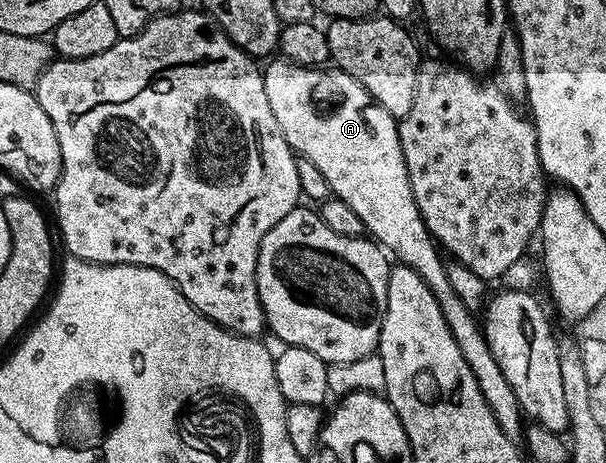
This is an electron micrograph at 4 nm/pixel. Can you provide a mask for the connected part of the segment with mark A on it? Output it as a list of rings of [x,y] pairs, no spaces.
[[[281,58],[271,59],[267,64],[270,65],[265,65],[264,68],[264,90],[268,94],[268,106],[272,106],[272,114],[276,114],[276,122],[280,122],[280,130],[290,147],[301,159],[312,162],[312,166],[316,166],[316,170],[324,174],[331,193],[348,202],[352,210],[356,210],[360,222],[364,222],[366,232],[397,263],[416,270],[416,274],[424,278],[424,286],[428,286],[436,302],[440,302],[440,310],[444,314],[444,320],[448,322],[448,330],[452,330],[452,338],[456,338],[456,346],[460,346],[460,354],[464,354],[464,362],[468,362],[468,370],[472,370],[472,378],[476,378],[476,386],[480,386],[480,394],[484,394],[484,402],[488,402],[488,410],[492,410],[496,426],[504,430],[509,440],[521,441],[524,436],[524,413],[520,402],[516,402],[516,394],[512,394],[508,378],[504,378],[496,358],[492,358],[479,317],[470,312],[461,301],[460,295],[452,290],[445,272],[447,261],[426,228],[424,218],[416,206],[416,198],[412,198],[412,186],[408,182],[408,170],[404,166],[404,154],[398,137],[398,120],[388,114],[384,106],[377,104],[368,94],[368,90],[360,86],[360,82],[356,82],[356,78],[341,72],[336,66],[302,68],[299,64],[292,64]]]

